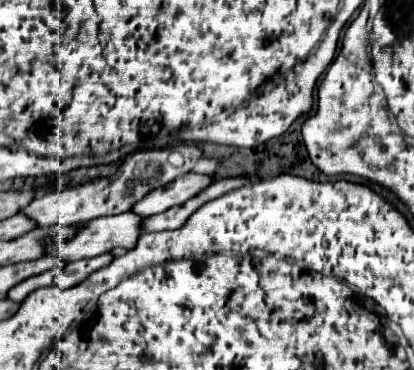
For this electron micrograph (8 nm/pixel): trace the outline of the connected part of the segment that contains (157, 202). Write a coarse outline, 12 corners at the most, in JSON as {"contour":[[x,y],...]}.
{"contour":[[187,173],[145,195],[133,213],[167,211],[211,185],[213,175]]}

